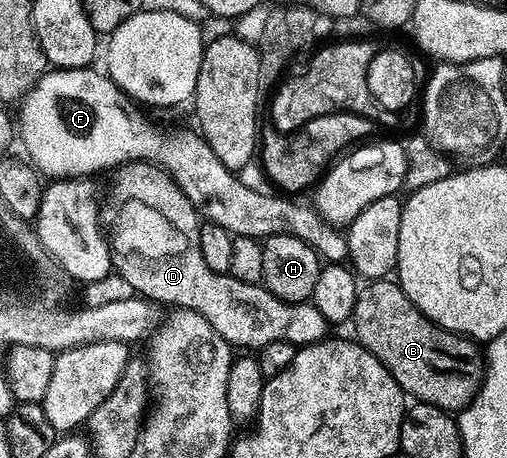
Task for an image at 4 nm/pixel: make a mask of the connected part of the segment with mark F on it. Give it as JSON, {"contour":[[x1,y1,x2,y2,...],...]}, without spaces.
{"contour":[[59,68,49,69,41,78,38,79,34,88,28,94,27,98,23,99,23,102,19,105,20,118,18,114,18,138,24,141,24,150,29,154,27,157,30,159,31,165,35,167,41,175,47,176,49,179,55,180,58,178,73,178,79,176,94,176,98,170,106,170,110,166,118,166,122,162,123,164,130,164,135,160,143,160,149,164,155,164,162,170,166,171,173,182,175,182,177,188,182,191,183,194,192,202,193,206,196,207,197,211,207,221,216,222,222,228,226,228,228,233,233,236,250,236,257,240,263,240,274,236,275,234,289,234,294,236,298,240,302,240,306,243,315,254,319,254,321,259,328,264,340,264,349,257,348,255,348,240,347,237,337,227,331,226,325,218,318,213,315,208,311,205,303,206,300,202,291,202,291,197,280,196,284,198,275,198,272,194,263,194,260,190,255,190,252,186,247,186,246,183,240,179,233,171,226,168,226,164,222,164,222,160,218,160,218,156,214,156,214,152,210,148,210,144,206,144,204,139,200,137,199,133,192,132,192,134,159,134,158,131,147,126,146,123,139,120,138,117,131,114,130,111,124,107,126,103,125,95,112,83,111,78,108,77,107,73,101,72,100,74,96,71,96,68,85,68,83,70,62,70]]}

